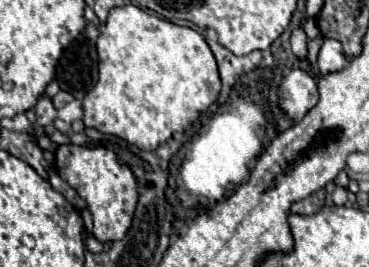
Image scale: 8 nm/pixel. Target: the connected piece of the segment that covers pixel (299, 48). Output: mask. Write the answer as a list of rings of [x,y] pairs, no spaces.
[[[303,25],[293,29],[293,33],[291,33],[291,49],[301,61],[307,61],[307,35],[303,31]]]

